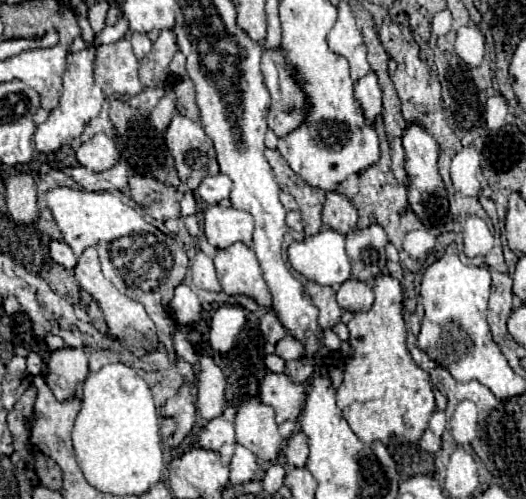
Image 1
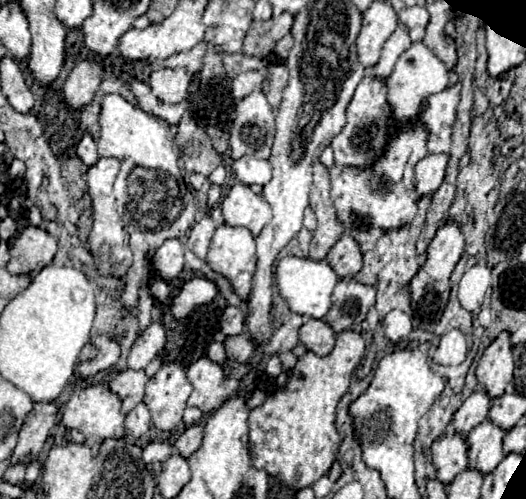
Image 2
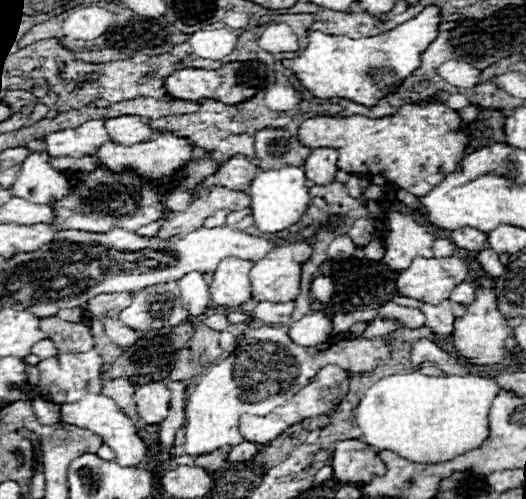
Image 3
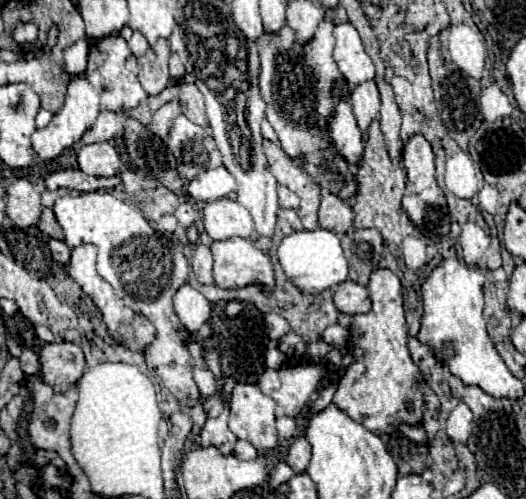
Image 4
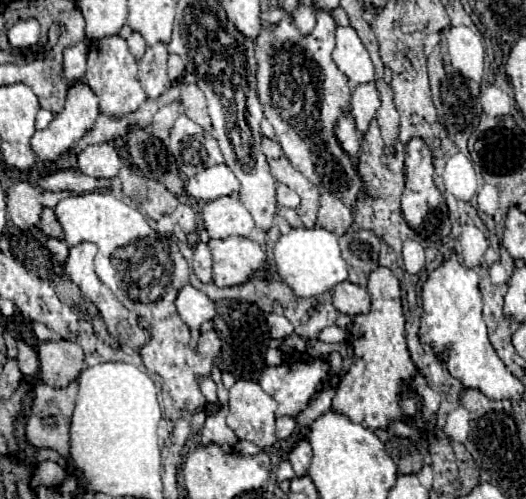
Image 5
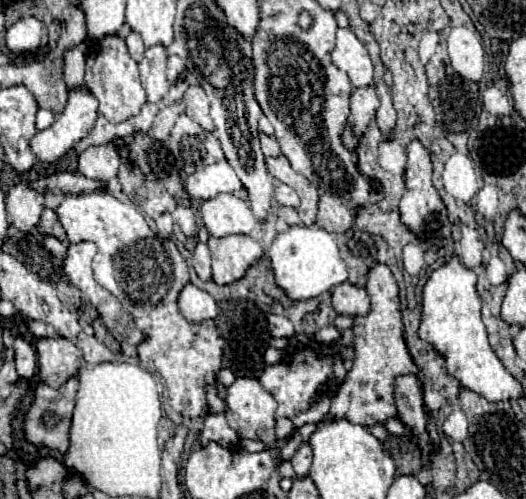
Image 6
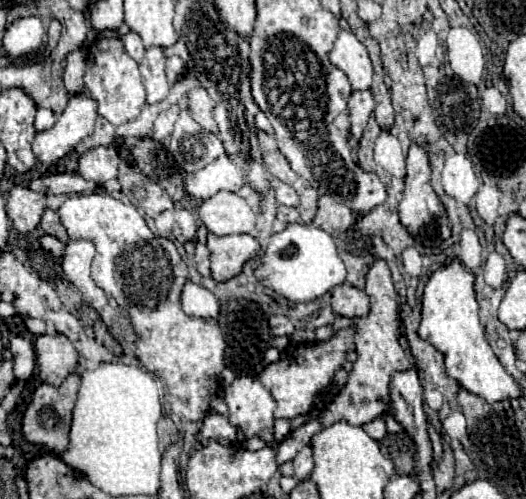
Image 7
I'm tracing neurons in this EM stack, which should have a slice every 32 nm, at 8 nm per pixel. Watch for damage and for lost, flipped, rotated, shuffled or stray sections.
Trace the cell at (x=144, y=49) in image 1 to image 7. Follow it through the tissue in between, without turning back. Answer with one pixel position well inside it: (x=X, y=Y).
(x=133, y=44)

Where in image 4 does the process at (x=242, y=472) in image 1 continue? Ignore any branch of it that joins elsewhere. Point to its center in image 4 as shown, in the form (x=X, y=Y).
(x=243, y=450)

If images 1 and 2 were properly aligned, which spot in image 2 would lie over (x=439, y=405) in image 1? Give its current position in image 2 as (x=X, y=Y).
(x=334, y=473)

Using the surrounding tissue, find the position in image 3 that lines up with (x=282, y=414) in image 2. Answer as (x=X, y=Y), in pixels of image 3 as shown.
(x=406, y=165)

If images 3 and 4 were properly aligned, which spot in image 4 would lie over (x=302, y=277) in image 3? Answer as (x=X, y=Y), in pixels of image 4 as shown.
(x=240, y=292)

